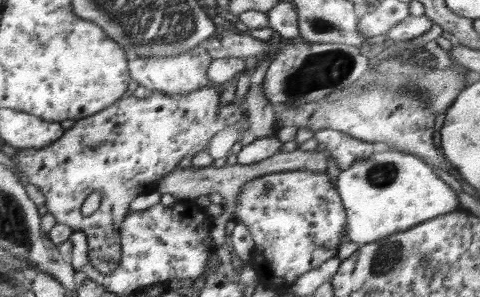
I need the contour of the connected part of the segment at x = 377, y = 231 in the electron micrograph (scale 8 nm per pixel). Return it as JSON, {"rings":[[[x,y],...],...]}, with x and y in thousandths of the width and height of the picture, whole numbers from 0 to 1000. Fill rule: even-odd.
{"rings":[[[806,502],[781,508],[765,535],[742,542],[723,569],[717,569],[702,596],[704,650],[715,670],[719,717],[723,717],[723,798],[738,818],[756,828],[798,798],[819,795],[829,781],[867,764],[873,751],[927,727],[935,710],[948,714],[956,677],[948,643],[919,609],[890,545],[852,512]]]}

